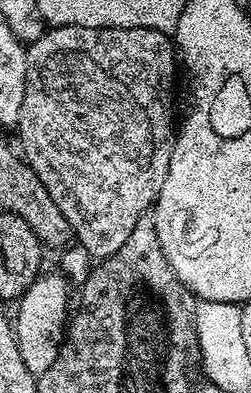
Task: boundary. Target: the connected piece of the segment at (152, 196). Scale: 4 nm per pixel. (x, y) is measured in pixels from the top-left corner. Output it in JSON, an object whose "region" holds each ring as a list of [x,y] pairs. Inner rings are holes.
{"region":[[[51,26],[43,30],[35,43],[26,47],[26,88],[24,89],[24,106],[20,109],[20,121],[16,128],[18,139],[22,142],[21,154],[30,168],[40,177],[44,189],[48,189],[48,197],[56,201],[62,216],[68,221],[73,238],[83,247],[87,256],[95,255],[95,260],[108,258],[124,240],[132,234],[136,221],[147,214],[158,200],[160,189],[164,185],[164,177],[168,177],[168,165],[172,157],[176,138],[176,119],[174,123],[174,63],[176,67],[176,47],[171,36],[156,29],[140,29],[139,27],[60,27]]]}

